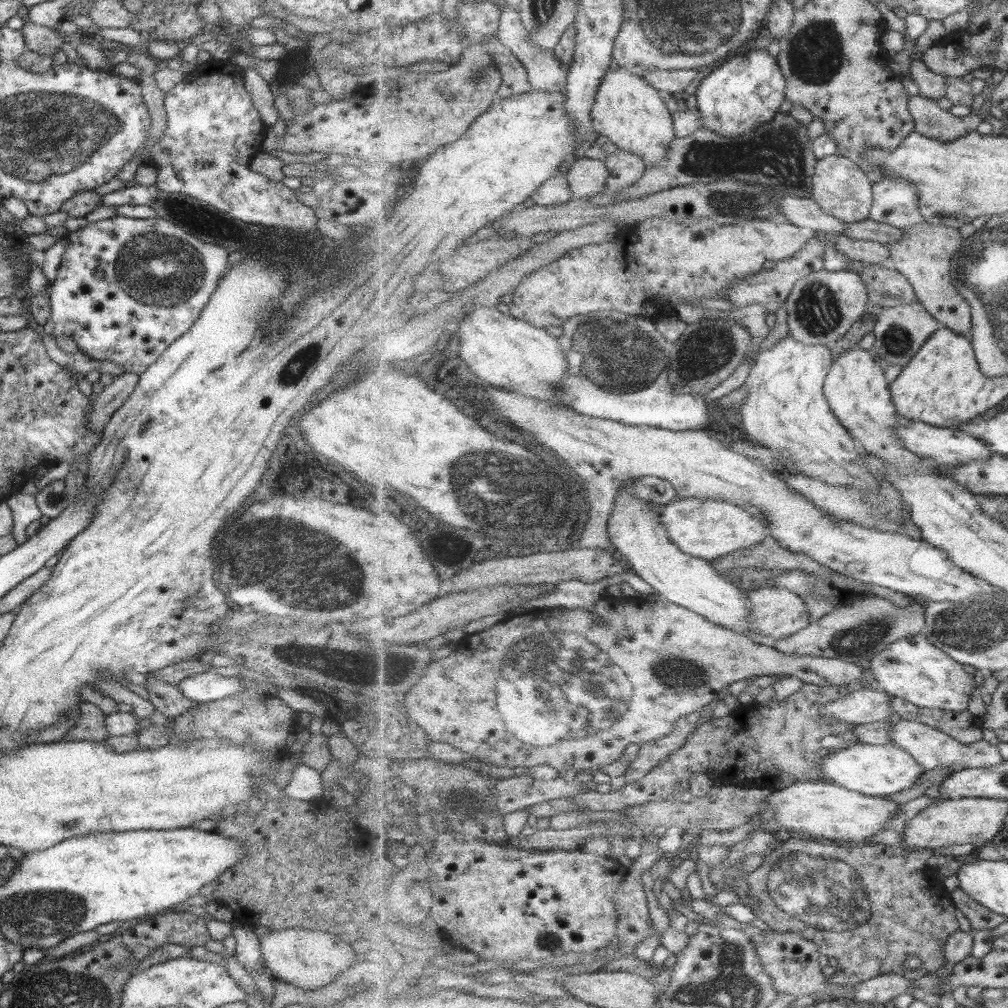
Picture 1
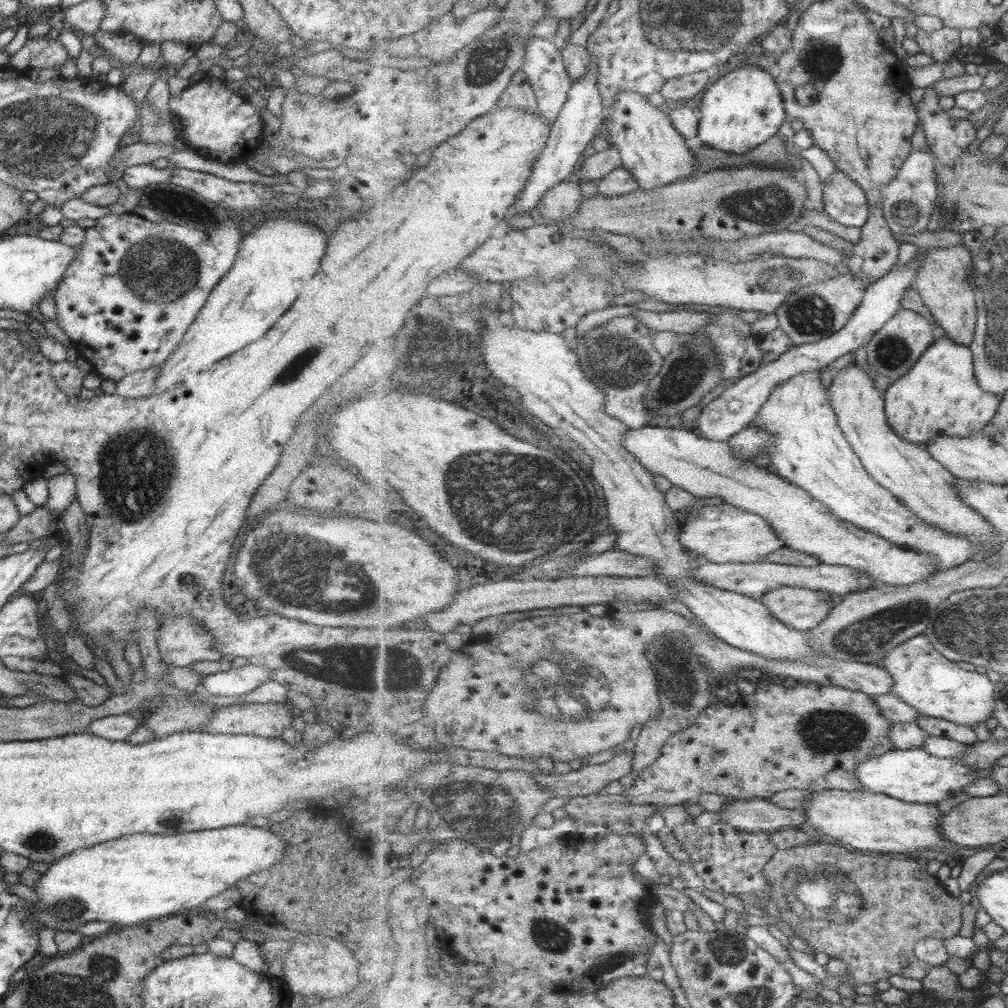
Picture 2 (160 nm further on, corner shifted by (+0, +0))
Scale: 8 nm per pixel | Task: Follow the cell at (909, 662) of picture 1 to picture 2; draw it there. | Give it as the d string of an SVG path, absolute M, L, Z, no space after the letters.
M933 632L917 635L887 653L880 663L894 678L893 693L914 706L927 716L943 718L957 724L975 726L995 717L995 683L984 674L965 670L955 661L949 661L943 652L939 652L939 642L933 638Z

